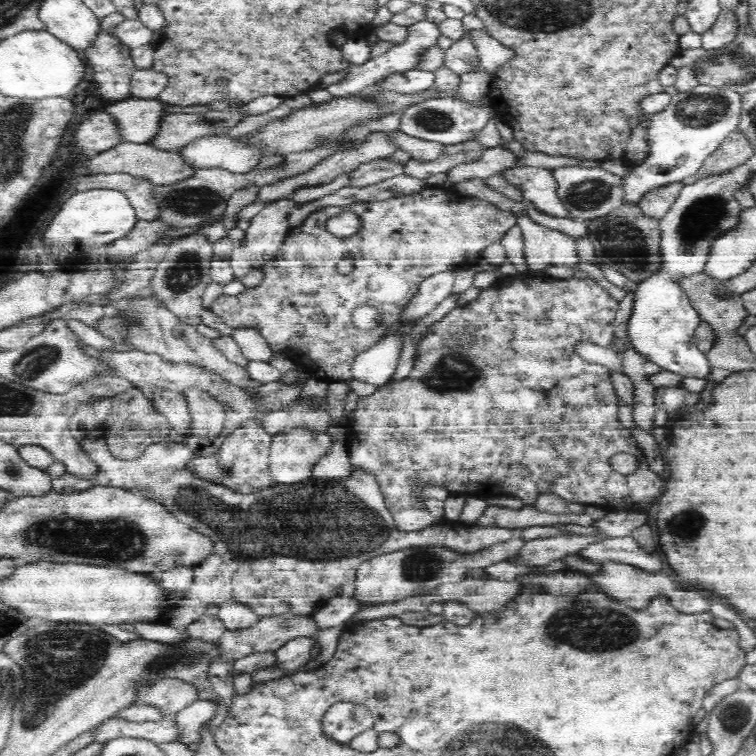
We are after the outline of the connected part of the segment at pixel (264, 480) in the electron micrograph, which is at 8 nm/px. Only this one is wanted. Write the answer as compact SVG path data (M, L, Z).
M251 419L234 429L232 434L226 437L220 446L220 459L228 467L228 476L224 478L224 485L239 493L249 493L274 483L269 467L269 446L273 439L272 436L260 419Z

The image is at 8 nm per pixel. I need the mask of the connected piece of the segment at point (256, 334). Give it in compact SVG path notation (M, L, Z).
M243 324L233 328L230 335L250 361L270 360L273 355L270 341L254 326Z

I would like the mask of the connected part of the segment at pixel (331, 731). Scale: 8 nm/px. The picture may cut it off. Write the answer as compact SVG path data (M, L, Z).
M342 701L325 710L320 728L324 739L348 746L354 736L372 728L374 722L368 707L352 701Z

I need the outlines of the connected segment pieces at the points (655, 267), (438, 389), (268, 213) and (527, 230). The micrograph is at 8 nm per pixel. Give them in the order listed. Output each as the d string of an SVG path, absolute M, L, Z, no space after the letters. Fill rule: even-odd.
M621 206L594 222L586 223L590 225L588 238L592 241L597 256L606 258L603 263L607 268L620 272L638 284L662 273L665 254L662 252L660 223L644 216L639 207Z
M542 274L536 282L528 282L526 278L512 278L503 280L502 284L492 284L488 288L481 289L477 299L468 303L466 307L452 309L442 320L432 324L428 334L420 342L415 357L416 366L412 372L402 380L389 381L379 385L371 395L358 397L356 408L350 412L348 427L348 448L352 466L364 467L378 475L378 482L385 498L385 507L388 509L392 520L398 530L408 532L425 529L427 526L436 525L439 519L432 514L425 505L424 500L416 500L411 496L411 488L417 482L426 482L444 487L450 494L463 494L465 496L476 495L485 499L511 495L523 500L524 503L533 503L535 496L546 489L552 489L554 493L574 502L599 505L602 504L607 511L637 512L647 514L652 510L654 502L662 494L664 480L660 473L649 470L648 459L644 451L630 434L628 429L620 423L617 410L617 396L612 386L606 366L584 362L578 358L575 346L578 341L589 340L603 347L608 347L612 337L613 322L618 310L619 302L612 300L596 282L590 278L580 280L576 278L552 278ZM615 452L626 452L638 459L638 468L632 474L620 474L609 463L609 458Z
M283 199L272 204L268 204L256 214L250 221L247 228L246 240L242 248L236 248L232 254L230 264L237 278L246 275L252 269L258 269L259 266L267 259L274 258L275 252L279 249L282 241L287 238L290 224L290 216L294 210L297 210L297 204L292 200Z
M528 216L517 219L524 237L525 260L531 272L540 272L550 266L575 268L581 264L576 240L558 230L534 224Z

